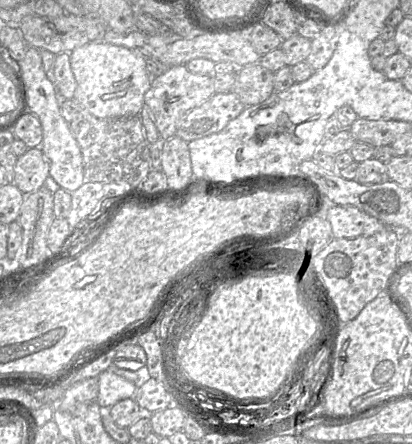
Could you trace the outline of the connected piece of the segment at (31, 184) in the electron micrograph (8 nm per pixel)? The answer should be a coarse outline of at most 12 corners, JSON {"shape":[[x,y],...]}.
{"shape":[[40,147],[19,156],[13,183],[23,194],[39,190],[49,175]]}

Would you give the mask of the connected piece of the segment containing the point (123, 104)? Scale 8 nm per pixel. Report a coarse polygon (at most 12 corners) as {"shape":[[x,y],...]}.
{"shape":[[95,40],[70,52],[74,97],[97,118],[138,116],[145,57]]}

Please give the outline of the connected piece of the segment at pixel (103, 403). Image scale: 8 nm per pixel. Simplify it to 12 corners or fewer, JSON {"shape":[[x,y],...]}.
{"shape":[[113,370],[98,376],[97,403],[108,410],[136,385]]}

